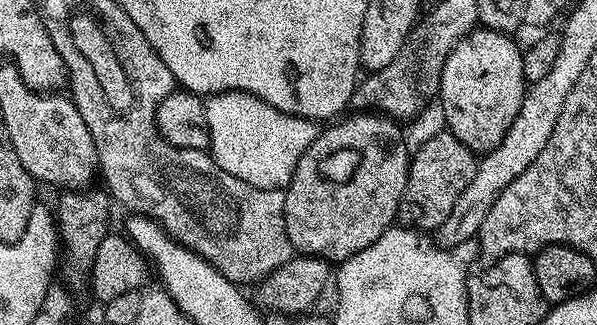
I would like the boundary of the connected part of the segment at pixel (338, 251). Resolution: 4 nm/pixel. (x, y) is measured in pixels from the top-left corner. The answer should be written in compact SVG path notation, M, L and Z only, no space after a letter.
M379 113L352 114L356 115L349 119L341 118L317 134L310 149L302 153L294 169L294 177L284 191L286 237L290 237L293 252L301 256L325 261L343 261L354 257L354 253L362 253L366 245L374 245L374 241L378 241L378 237L382 237L382 233L386 233L397 222L400 214L410 162L410 147L408 151L404 144L401 124Z

